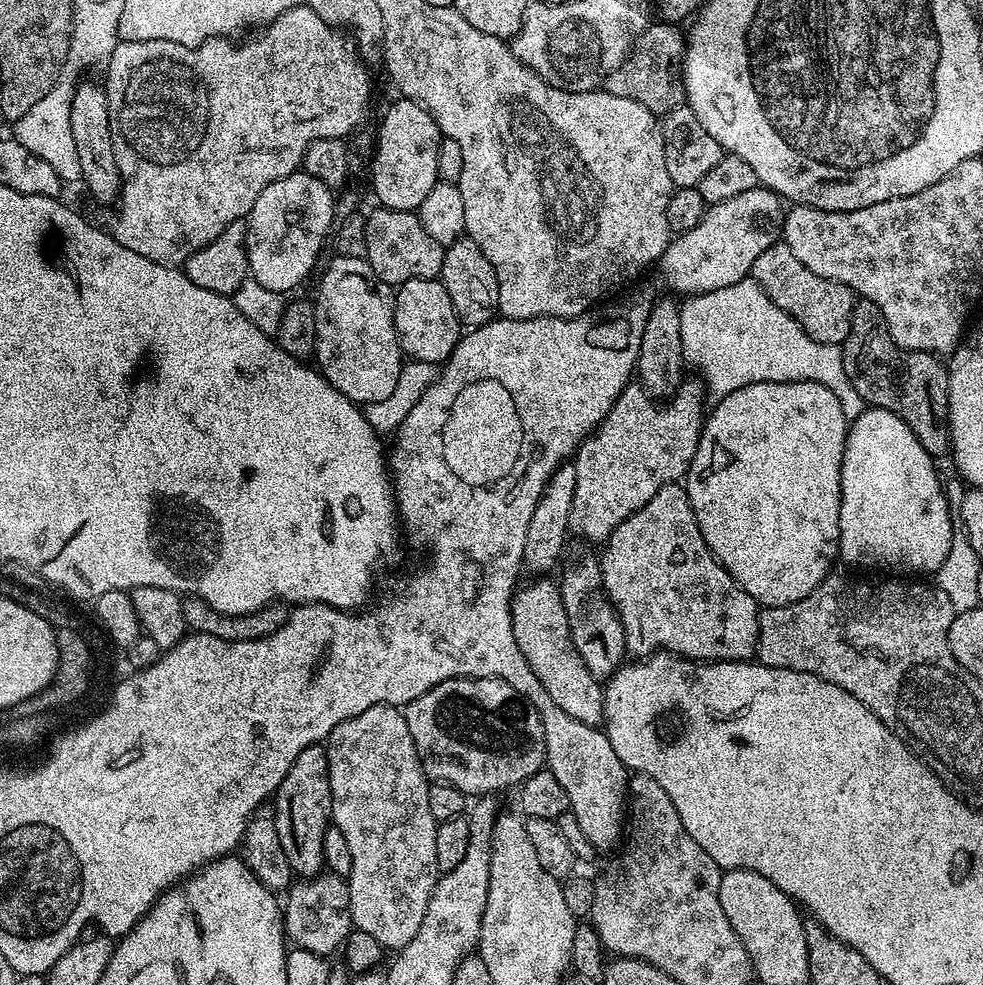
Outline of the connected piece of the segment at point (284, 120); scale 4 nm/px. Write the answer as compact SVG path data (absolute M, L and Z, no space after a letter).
M301 6L286 10L277 20L271 20L253 36L256 37L245 44L235 44L237 41L232 38L213 38L197 48L187 48L178 42L165 40L121 40L112 51L112 57L106 62L108 81L103 81L102 87L108 94L114 158L118 158L118 170L124 184L120 188L118 201L120 217L116 225L110 228L110 234L118 243L126 246L126 250L134 250L134 254L142 254L142 258L150 258L150 262L155 264L183 265L190 254L214 242L214 238L218 238L218 234L222 234L230 222L245 219L254 202L258 202L258 194L262 194L270 182L278 182L278 178L286 178L291 172L297 171L303 165L306 150L315 140L348 138L363 122L368 112L368 103L372 100L372 76L368 73L371 71L369 65L361 60L355 43L343 31L322 22L322 18L318 18L312 8Z

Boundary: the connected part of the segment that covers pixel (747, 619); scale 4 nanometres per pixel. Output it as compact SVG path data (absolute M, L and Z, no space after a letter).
M677 482L662 486L662 490L658 490L658 494L654 494L654 498L650 498L650 502L646 502L646 506L642 506L642 510L630 514L630 518L626 518L626 522L622 522L622 526L618 526L608 535L603 548L604 553L599 553L598 559L604 593L608 595L609 602L620 613L624 631L624 647L631 655L633 652L633 657L647 658L656 655L657 652L667 652L673 656L682 656L685 660L707 662L710 660L752 660L756 656L761 605L757 604L754 598L750 598L750 594L746 594L746 590L742 590L738 586L735 578L721 566L716 555L706 546L706 542L702 538L702 530L698 526L698 522L694 518L694 510L690 506L688 489L683 483Z

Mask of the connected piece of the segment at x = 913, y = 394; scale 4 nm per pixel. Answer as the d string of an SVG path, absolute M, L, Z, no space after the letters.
M863 298L857 299L852 311L850 334L842 345L846 375L854 382L854 390L862 394L865 405L873 408L885 408L902 418L910 430L922 442L922 446L934 458L947 453L950 448L948 438L948 370L945 361L931 352L910 352L900 348L890 338L890 330L882 318L882 310L874 306L874 302Z

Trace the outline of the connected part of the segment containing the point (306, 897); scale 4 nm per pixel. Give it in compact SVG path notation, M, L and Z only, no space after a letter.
M325 871L318 876L309 876L293 883L287 889L286 897L282 904L282 919L284 922L284 935L287 943L292 948L301 948L315 956L325 958L331 957L331 952L339 953L344 947L346 938L354 930L352 915L350 914L350 894L348 893L348 882L345 877L335 876L330 871Z

